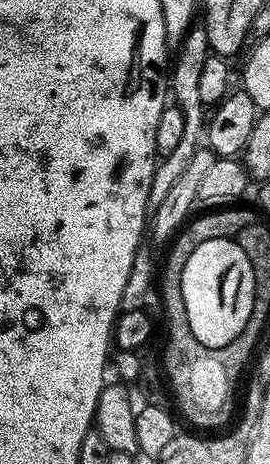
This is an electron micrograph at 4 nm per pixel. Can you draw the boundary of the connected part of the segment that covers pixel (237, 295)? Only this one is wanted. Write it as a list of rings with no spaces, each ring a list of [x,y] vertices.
[[[234,238],[200,242],[192,250],[182,275],[182,297],[192,334],[201,344],[209,348],[232,344],[252,314],[253,296],[252,262]]]

